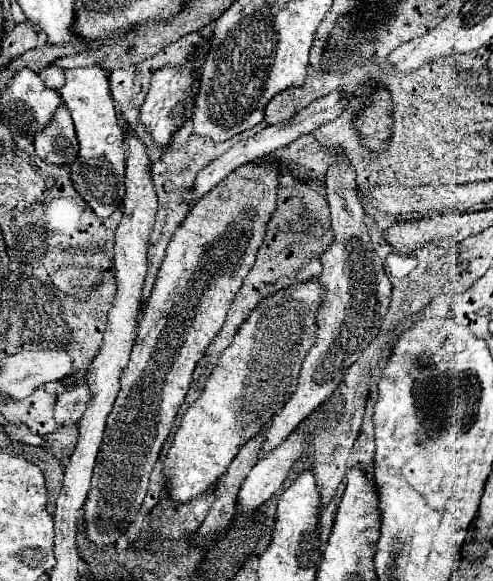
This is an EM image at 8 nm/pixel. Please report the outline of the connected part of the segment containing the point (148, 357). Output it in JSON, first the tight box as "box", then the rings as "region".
{"box":[84,163,280,547],"region":[[[246,163],[232,171],[222,183],[208,191],[202,199],[196,201],[184,223],[172,235],[164,263],[158,271],[152,295],[148,297],[146,309],[142,311],[138,323],[138,339],[130,363],[120,377],[120,393],[108,415],[104,443],[98,451],[96,471],[92,477],[92,489],[84,503],[84,521],[88,539],[98,547],[106,547],[118,541],[118,537],[134,521],[134,511],[142,505],[146,495],[146,485],[150,471],[160,455],[160,449],[168,437],[168,431],[174,423],[178,407],[184,401],[188,385],[192,381],[194,367],[204,355],[210,341],[216,337],[224,325],[226,311],[242,285],[242,279],[252,269],[256,261],[258,247],[266,235],[266,225],[276,209],[276,193],[280,169],[274,163]]]}

